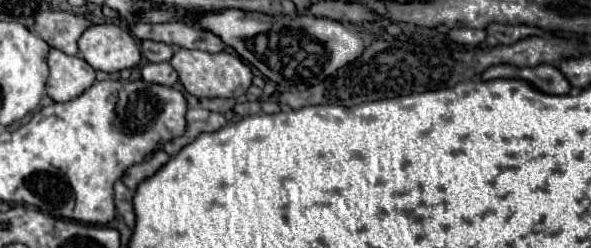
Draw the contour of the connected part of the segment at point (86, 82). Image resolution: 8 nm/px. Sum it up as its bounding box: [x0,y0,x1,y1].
[46,48,94,102]

